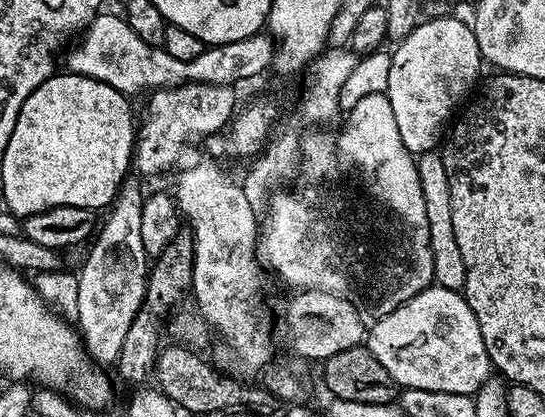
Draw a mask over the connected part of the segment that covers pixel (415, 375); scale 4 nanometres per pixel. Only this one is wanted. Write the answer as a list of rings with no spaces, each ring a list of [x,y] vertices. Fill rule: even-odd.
[[[433,283],[407,301],[399,302],[396,308],[379,319],[381,321],[376,321],[373,325],[371,322],[367,330],[366,348],[372,352],[374,359],[378,359],[378,363],[382,363],[382,367],[386,367],[386,371],[390,371],[397,386],[404,389],[475,395],[493,372],[486,343],[482,343],[482,327],[478,327],[478,319],[463,292]]]

